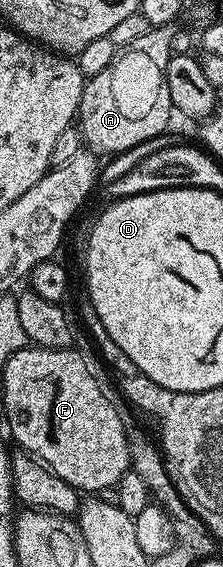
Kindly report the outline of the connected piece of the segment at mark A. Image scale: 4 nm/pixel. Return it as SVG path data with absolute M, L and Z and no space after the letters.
M160 25L157 27L151 27L147 33L140 35L140 39L136 39L132 43L121 46L115 52L112 63L108 63L108 67L104 67L104 71L100 71L100 75L89 78L82 86L82 98L78 104L78 116L76 118L76 128L82 135L82 139L87 150L93 151L95 154L103 155L117 155L128 151L129 149L135 149L137 145L144 145L153 142L153 137L158 137L166 128L170 125L170 113L175 112L172 98L169 94L168 79L166 78L166 68L168 67L169 59L172 56L172 50L170 44L174 38L175 30L168 25Z

